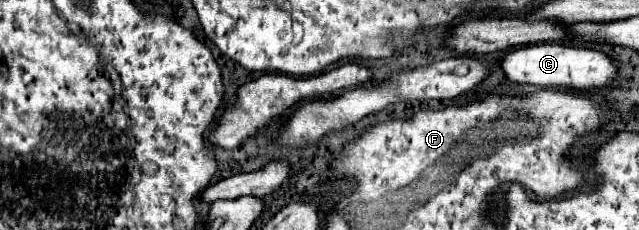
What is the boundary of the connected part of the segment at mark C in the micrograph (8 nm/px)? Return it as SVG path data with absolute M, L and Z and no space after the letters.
M536 43L508 51L502 57L500 67L510 81L532 83L540 87L568 85L578 89L590 89L590 87L604 87L616 79L616 65L608 55L604 55L602 51L566 45L566 43Z

